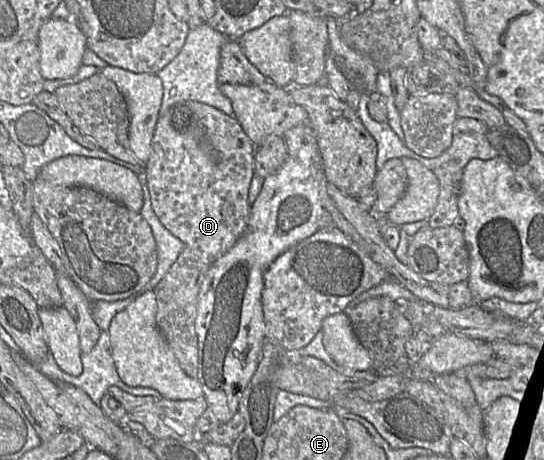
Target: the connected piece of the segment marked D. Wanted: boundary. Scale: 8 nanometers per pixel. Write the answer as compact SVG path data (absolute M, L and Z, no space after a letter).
M197 101L179 102L163 113L160 111L152 138L151 155L149 161L145 165L147 185L153 211L162 225L174 236L180 239L186 248L202 252L207 256L211 263L215 262L225 254L237 242L247 227L251 211L251 205L248 202L248 193L251 180L255 173L254 152L254 145L243 130L241 124L233 115L227 115L210 105Z

